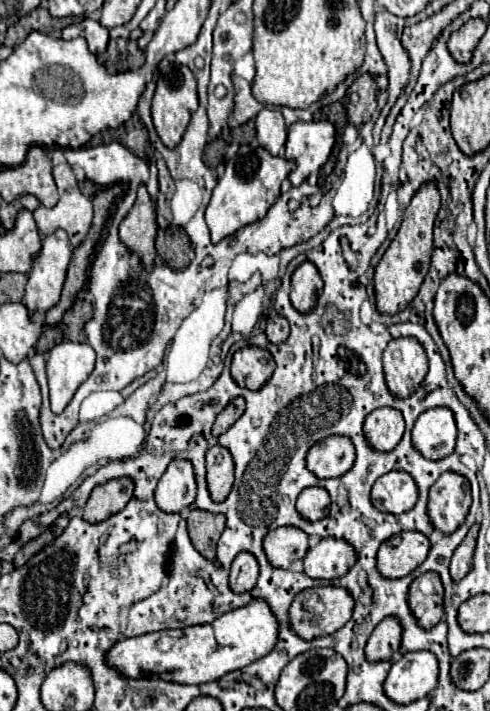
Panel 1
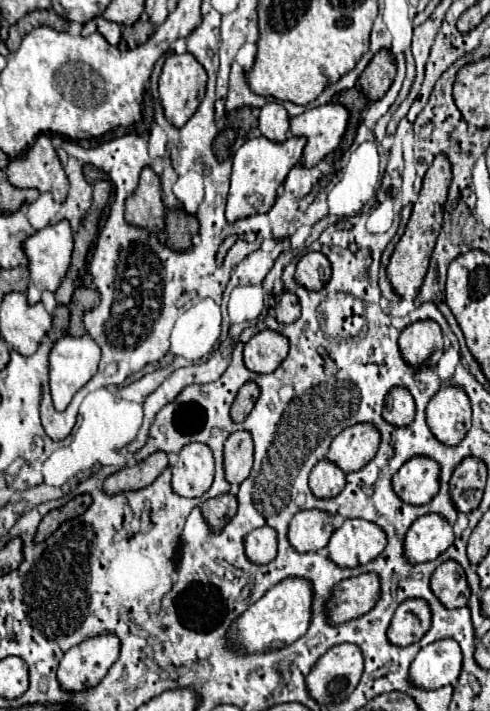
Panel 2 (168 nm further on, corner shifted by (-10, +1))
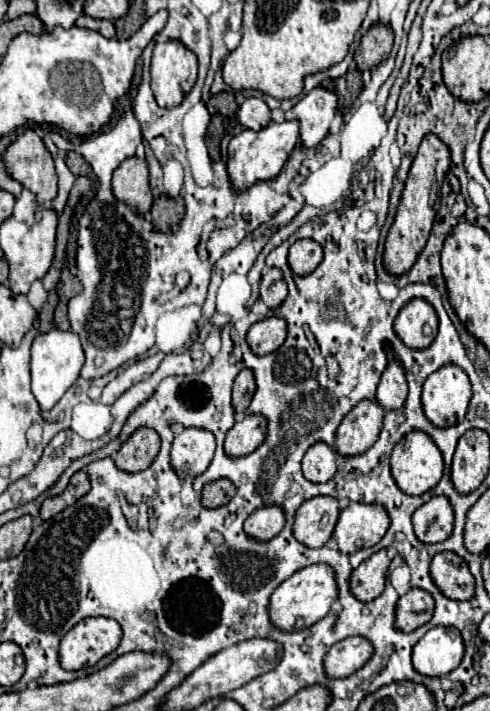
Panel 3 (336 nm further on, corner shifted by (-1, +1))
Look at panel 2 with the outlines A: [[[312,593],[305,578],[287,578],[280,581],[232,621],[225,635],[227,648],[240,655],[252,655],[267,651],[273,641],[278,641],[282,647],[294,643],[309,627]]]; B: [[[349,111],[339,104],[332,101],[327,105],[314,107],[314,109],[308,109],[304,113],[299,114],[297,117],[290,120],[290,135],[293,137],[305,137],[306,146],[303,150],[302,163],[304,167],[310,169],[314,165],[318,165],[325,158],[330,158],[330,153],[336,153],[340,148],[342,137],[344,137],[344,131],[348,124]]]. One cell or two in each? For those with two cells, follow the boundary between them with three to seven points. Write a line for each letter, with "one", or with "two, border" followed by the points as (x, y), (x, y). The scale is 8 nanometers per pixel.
A: one
B: one

